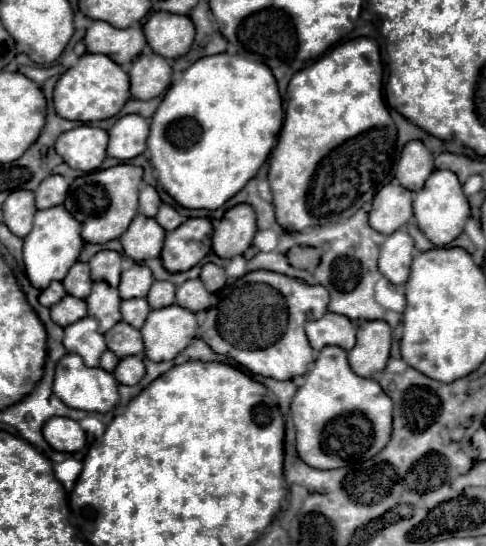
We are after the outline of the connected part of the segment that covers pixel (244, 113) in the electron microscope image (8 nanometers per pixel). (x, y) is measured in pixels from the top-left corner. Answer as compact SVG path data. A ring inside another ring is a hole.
M228 53L215 54L213 56L205 56L201 60L197 60L191 68L187 68L181 78L177 82L173 82L169 86L169 90L165 92L157 112L153 114L151 118L151 132L149 132L149 138L147 138L147 155L149 155L149 161L151 163L153 171L157 172L157 182L165 188L165 192L169 196L173 196L181 206L185 208L193 208L193 210L199 210L199 208L207 208L207 210L217 210L221 208L229 198L233 198L255 174L257 170L263 166L263 162L267 160L269 152L272 152L277 142L277 136L279 136L279 130L283 126L283 102L281 102L281 96L279 96L279 90L277 90L277 82L275 82L275 76L271 74L269 66L257 62L253 58L247 58L245 55L231 55Z

